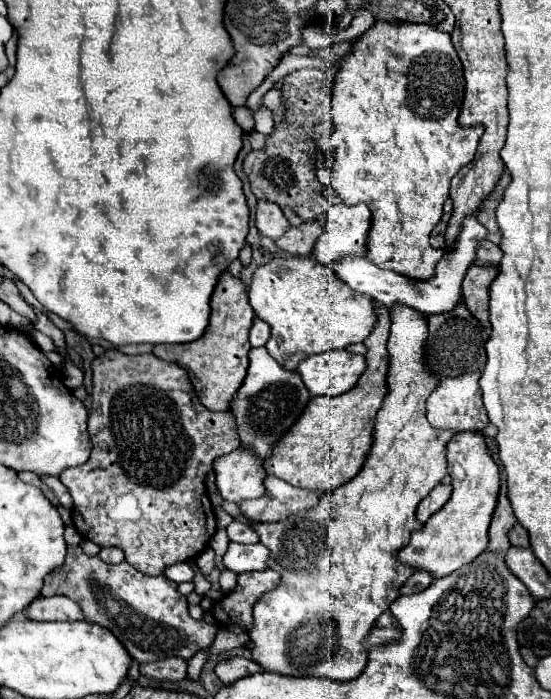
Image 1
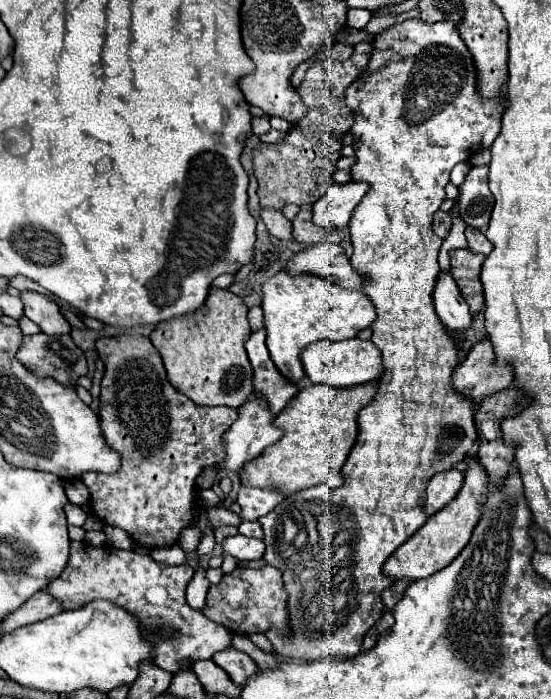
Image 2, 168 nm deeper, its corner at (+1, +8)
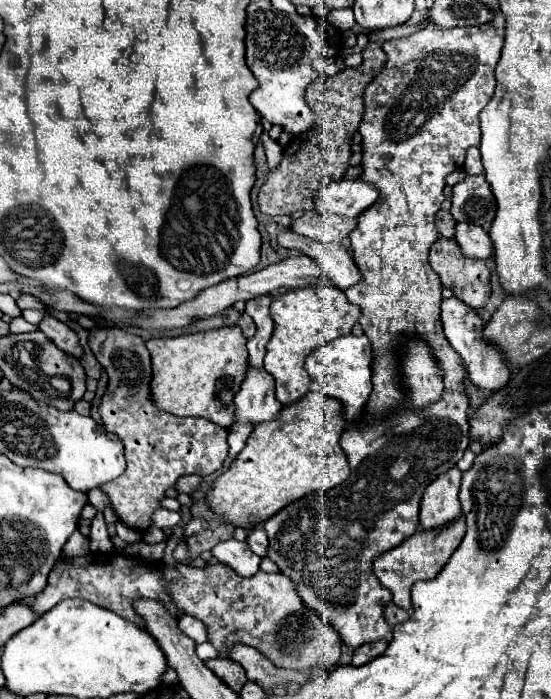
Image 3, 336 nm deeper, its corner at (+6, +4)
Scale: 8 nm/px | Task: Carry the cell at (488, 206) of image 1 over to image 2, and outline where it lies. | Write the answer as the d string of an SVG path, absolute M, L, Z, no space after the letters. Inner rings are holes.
M473 166L459 186L459 216L473 228L485 228L493 210L493 194L487 186L487 166Z

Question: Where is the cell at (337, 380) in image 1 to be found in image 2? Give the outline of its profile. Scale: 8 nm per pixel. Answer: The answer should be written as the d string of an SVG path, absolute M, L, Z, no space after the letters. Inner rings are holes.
M319 340L315 344L309 344L303 352L303 368L311 382L321 382L327 386L355 386L355 384L367 384L381 378L381 360L379 350L371 340Z

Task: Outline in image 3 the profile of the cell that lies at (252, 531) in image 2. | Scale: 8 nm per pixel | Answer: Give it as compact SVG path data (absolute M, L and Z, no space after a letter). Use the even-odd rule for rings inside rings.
M256 524L252 530L248 530L246 544L252 548L252 552L256 552L258 556L264 558L264 550L268 548L268 538L266 538L266 534L264 534L262 524Z

